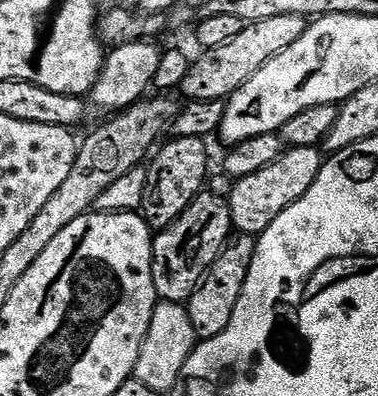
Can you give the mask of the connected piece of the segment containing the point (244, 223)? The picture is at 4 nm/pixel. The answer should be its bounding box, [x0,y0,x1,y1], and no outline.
[228,147,324,235]

